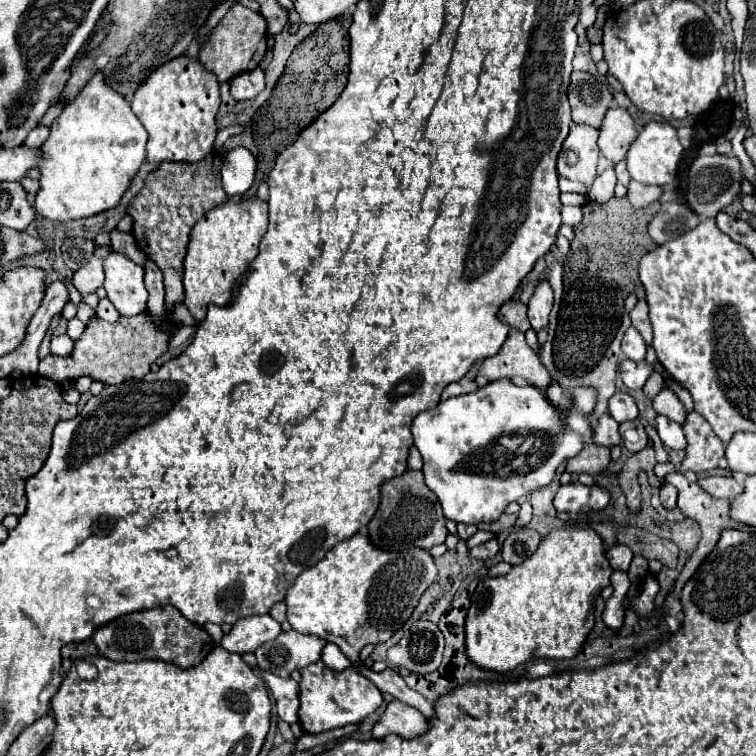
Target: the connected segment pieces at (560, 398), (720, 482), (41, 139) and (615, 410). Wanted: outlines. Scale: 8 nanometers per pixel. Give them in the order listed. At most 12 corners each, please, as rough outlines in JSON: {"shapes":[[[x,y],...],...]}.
{"shapes":[[[557,381],[545,393],[553,405],[569,411],[571,401]],[[707,477],[697,483],[721,499],[735,499],[745,491],[735,477]],[[37,125],[25,139],[27,147],[41,147],[49,137],[49,127]],[[629,393],[609,399],[609,413],[617,423],[637,419],[639,411]]]}

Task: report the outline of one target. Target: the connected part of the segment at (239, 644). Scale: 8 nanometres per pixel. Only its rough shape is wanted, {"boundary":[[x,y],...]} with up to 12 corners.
{"boundary":[[271,615],[237,621],[221,639],[231,653],[255,651],[281,633]]}

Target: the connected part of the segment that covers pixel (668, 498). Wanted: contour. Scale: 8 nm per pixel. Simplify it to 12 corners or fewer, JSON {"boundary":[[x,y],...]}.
{"boundary":[[665,483],[661,487],[661,503],[669,509],[677,503],[677,489]]}

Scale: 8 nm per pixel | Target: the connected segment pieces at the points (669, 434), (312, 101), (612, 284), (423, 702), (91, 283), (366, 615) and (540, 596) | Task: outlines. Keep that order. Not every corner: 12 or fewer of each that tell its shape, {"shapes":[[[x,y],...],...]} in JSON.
{"shapes":[[[657,415],[657,433],[665,447],[685,449],[681,425]],[[351,19],[291,53],[251,119],[257,181],[347,85]],[[587,201],[551,279],[545,365],[585,385],[645,293],[659,203]],[[362,666],[360,673],[383,693],[433,716],[433,705],[409,689],[403,677],[388,668],[381,673]],[[97,247],[89,263],[73,273],[81,297],[103,287],[103,259]],[[337,543],[289,587],[287,621],[351,661],[437,579],[427,549]],[[555,529],[485,577],[467,655],[507,673],[575,657],[613,569],[591,529]]]}

